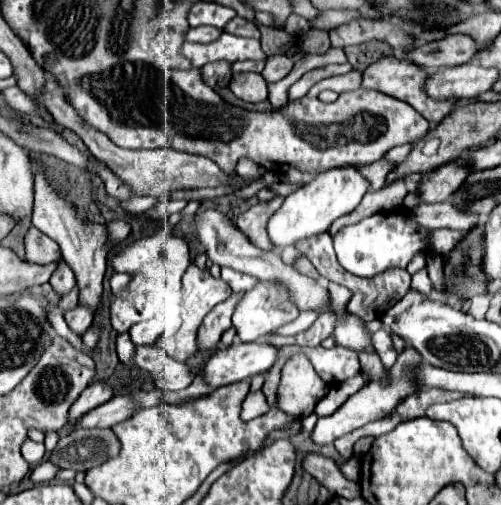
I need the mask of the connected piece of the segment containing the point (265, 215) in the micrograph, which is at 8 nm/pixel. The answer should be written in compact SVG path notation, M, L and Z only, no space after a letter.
M276 195L272 201L258 203L238 217L236 225L240 227L240 231L244 231L244 235L248 235L248 239L252 239L252 243L256 243L256 247L266 249L266 251L274 249L266 235L266 223L268 223L270 215L282 205L282 201L284 201L284 197Z

